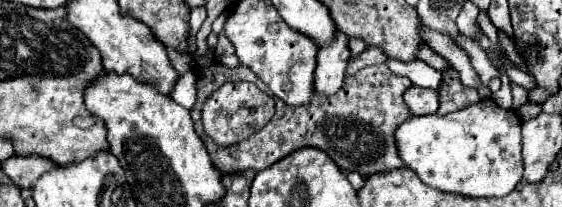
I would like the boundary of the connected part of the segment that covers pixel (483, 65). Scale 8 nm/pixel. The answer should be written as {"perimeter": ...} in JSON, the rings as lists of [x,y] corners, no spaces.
{"perimeter":[[[459,34],[459,40],[455,40],[467,54],[469,54],[469,58],[471,58],[471,64],[473,64],[473,68],[475,68],[475,72],[479,74],[479,78],[481,78],[481,82],[483,82],[483,86],[479,88],[479,94],[481,94],[481,98],[489,98],[491,96],[491,92],[489,92],[489,88],[487,88],[487,82],[491,80],[491,78],[495,78],[495,76],[499,76],[499,70],[491,64],[491,60],[487,58],[487,54],[485,54],[485,50],[475,42],[475,40],[469,40],[467,36],[463,36],[463,34]]]}

